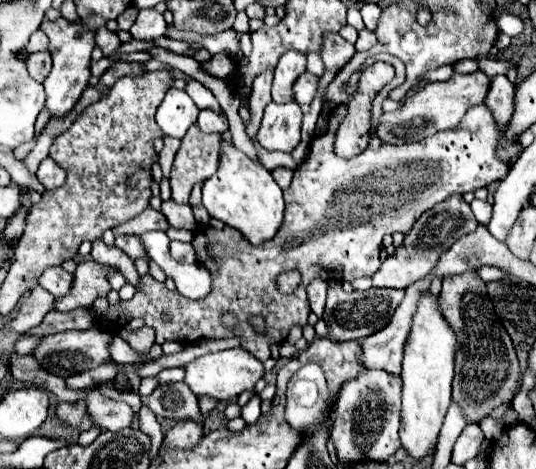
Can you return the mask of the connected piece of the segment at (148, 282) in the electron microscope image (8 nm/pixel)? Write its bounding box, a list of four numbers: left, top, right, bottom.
[95,53,507,361]

